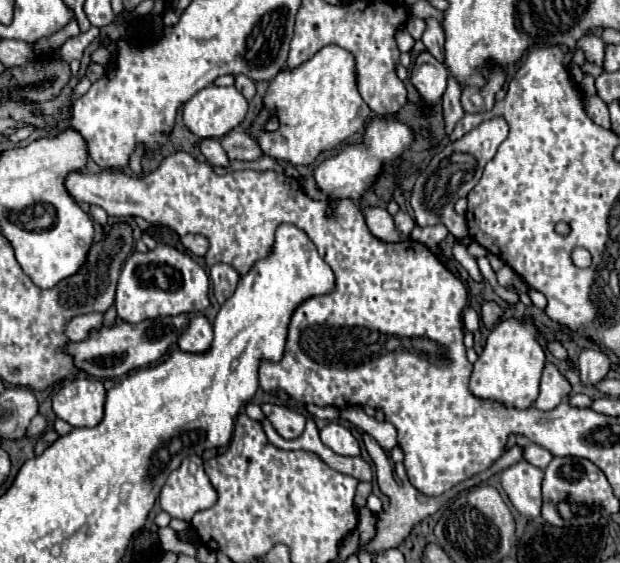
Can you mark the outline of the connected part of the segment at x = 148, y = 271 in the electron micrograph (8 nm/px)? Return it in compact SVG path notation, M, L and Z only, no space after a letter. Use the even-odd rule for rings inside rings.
M158 244L148 252L134 252L120 274L116 290L116 312L124 322L142 322L146 318L198 314L208 308L208 274L186 252L178 252L172 246Z

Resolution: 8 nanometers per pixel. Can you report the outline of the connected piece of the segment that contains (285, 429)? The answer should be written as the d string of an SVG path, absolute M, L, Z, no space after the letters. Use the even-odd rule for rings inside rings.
M262 404L262 412L264 416L272 422L272 426L276 428L276 432L286 438L286 440L294 440L298 436L302 436L304 432L304 424L306 424L306 418L296 412L296 410L290 410L288 406L280 406L280 404Z

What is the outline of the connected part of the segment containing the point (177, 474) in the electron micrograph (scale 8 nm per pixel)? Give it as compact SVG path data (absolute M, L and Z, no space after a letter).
M188 456L168 476L160 492L160 506L172 518L190 520L194 512L210 508L216 502L216 490L204 472L200 456Z

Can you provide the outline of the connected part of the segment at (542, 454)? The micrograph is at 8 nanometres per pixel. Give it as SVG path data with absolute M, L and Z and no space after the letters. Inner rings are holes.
M526 442L524 444L524 460L528 460L530 464L534 464L534 466L544 470L548 466L548 462L552 460L552 454L548 450L544 450L542 446L538 446L538 444Z

